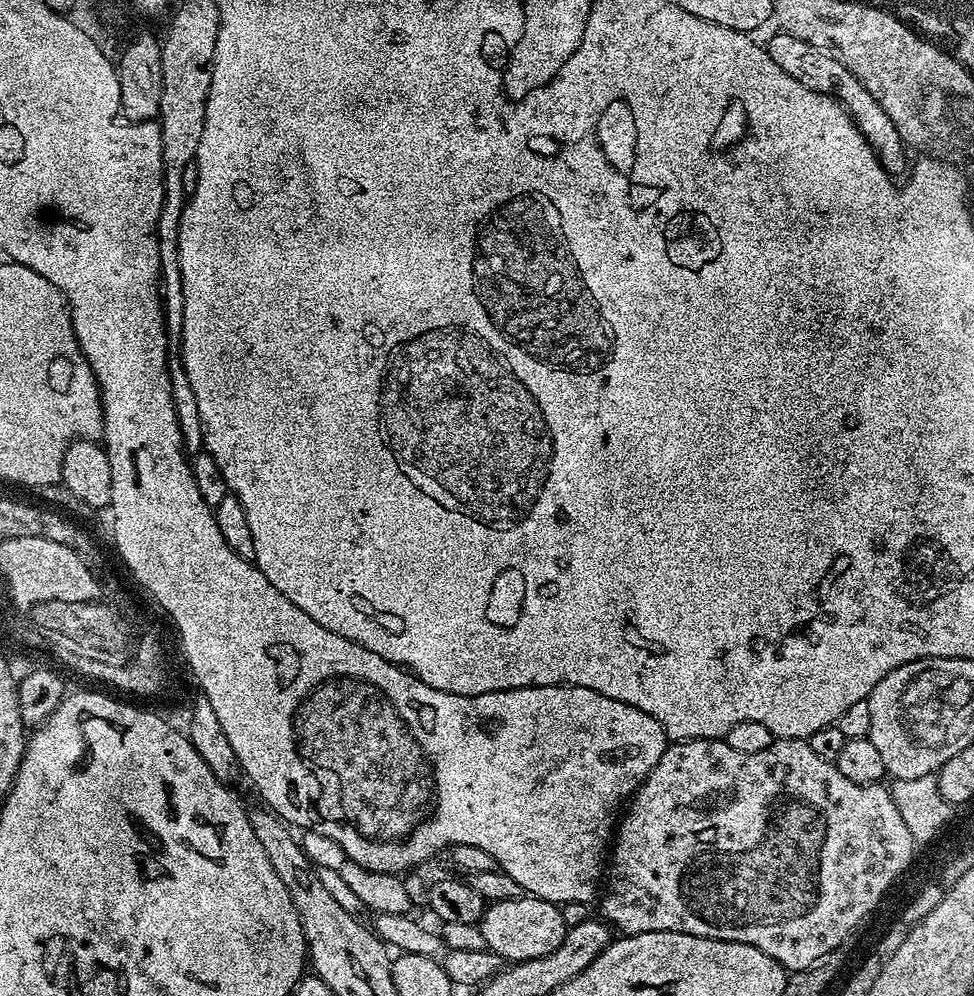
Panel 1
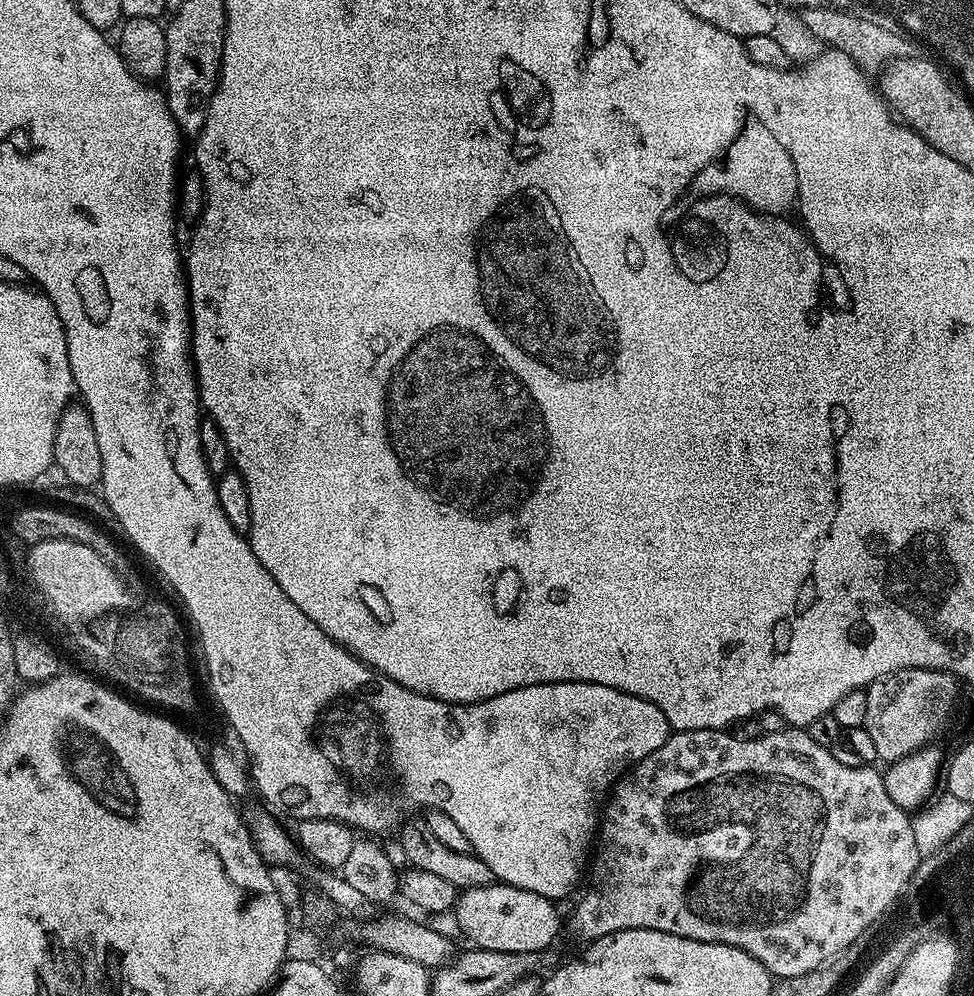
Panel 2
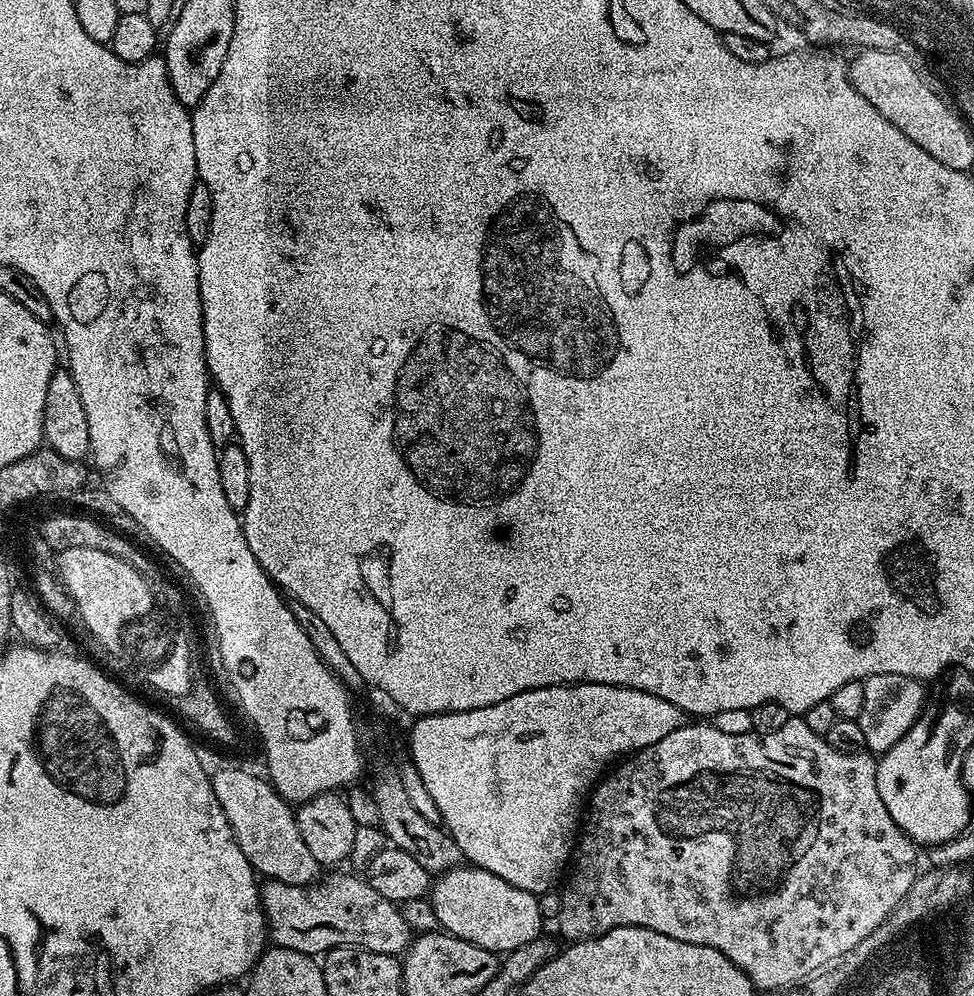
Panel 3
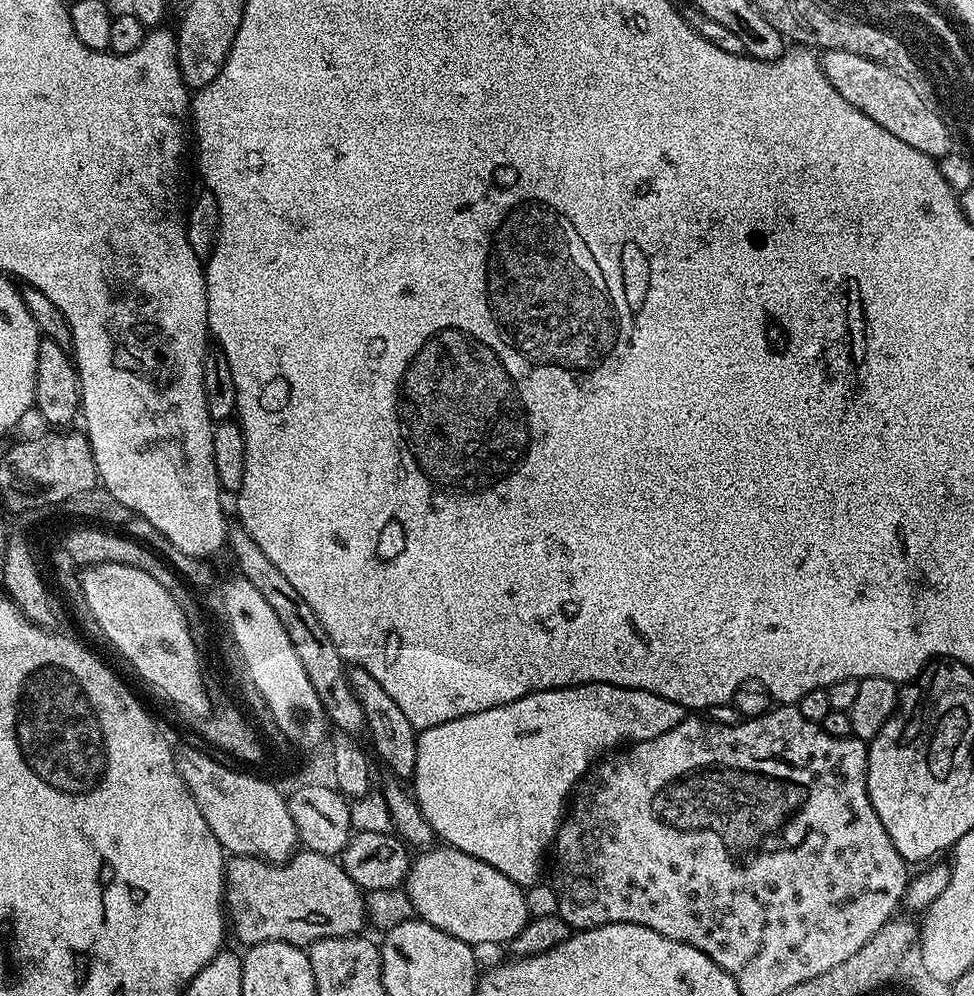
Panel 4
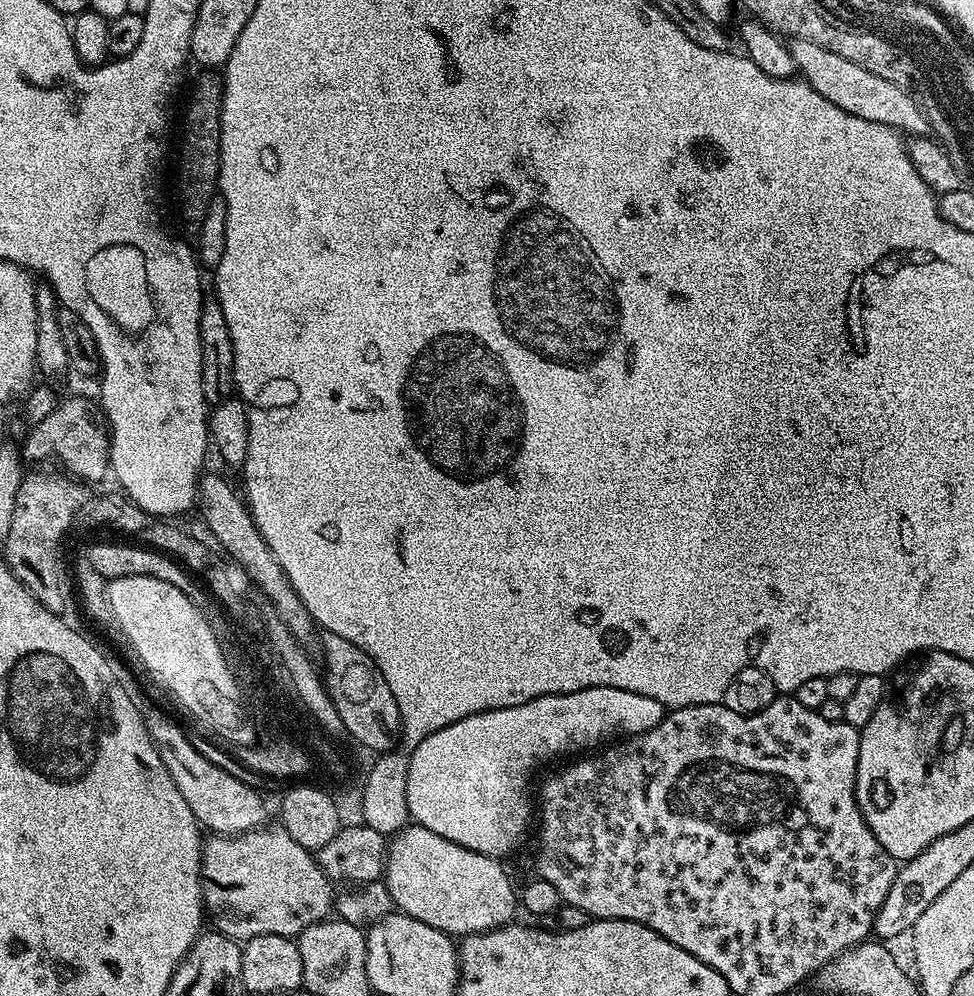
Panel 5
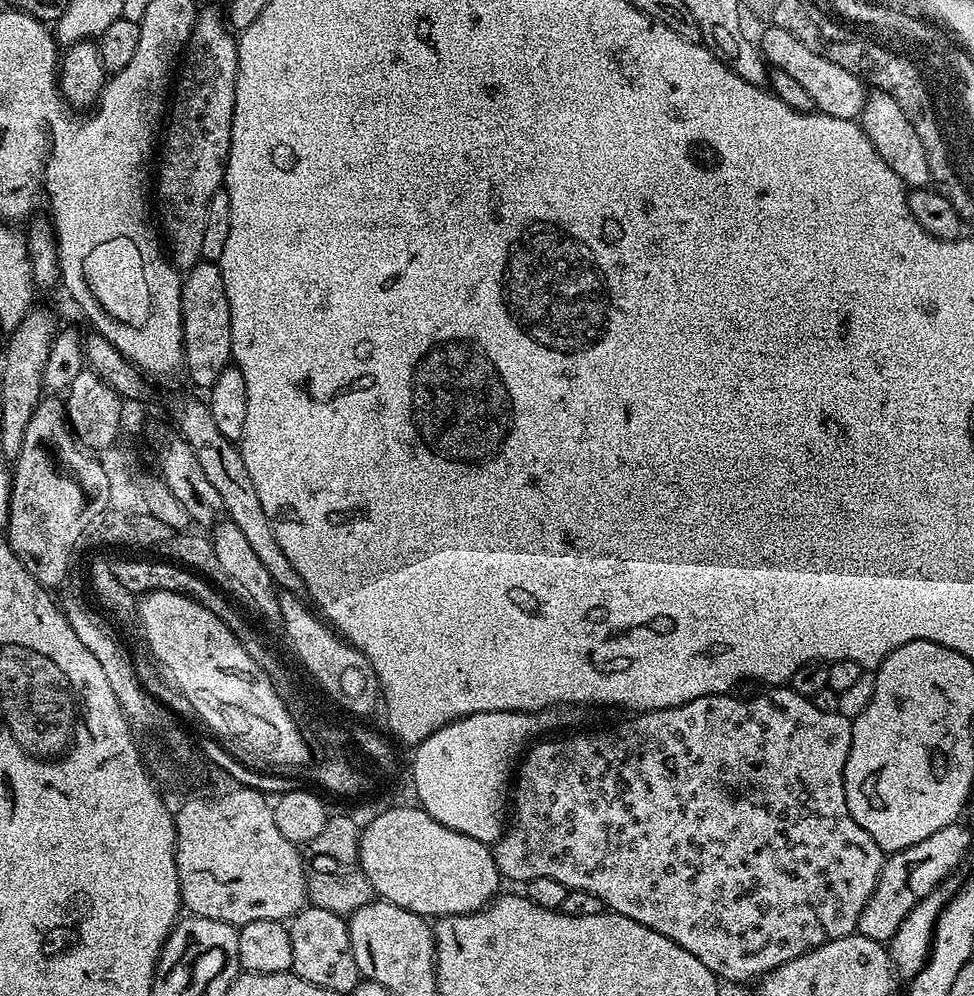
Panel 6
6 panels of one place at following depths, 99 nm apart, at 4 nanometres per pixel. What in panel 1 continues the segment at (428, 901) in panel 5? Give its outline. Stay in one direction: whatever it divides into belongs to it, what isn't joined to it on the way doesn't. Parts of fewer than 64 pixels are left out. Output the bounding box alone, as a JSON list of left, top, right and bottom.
[479,894,569,962]

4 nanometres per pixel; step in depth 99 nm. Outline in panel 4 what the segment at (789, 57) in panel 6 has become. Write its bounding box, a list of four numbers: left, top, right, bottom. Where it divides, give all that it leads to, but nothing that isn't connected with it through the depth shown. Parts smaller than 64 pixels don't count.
[822,50,947,158]

